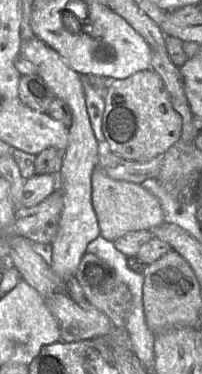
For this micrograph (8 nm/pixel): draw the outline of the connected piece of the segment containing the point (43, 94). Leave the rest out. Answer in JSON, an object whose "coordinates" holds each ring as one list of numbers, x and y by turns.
{"coordinates":[[37,74,21,75,18,85,19,98,33,110,47,113,56,97,46,82]]}

